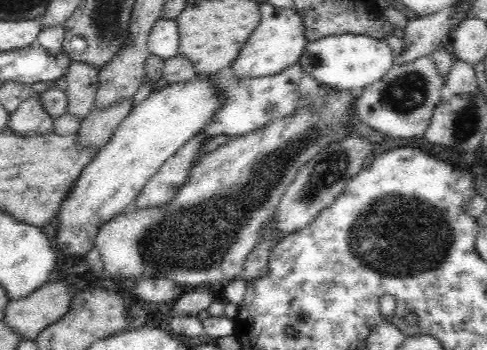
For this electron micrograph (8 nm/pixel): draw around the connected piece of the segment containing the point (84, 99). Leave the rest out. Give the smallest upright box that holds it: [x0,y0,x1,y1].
[65,61,99,119]

